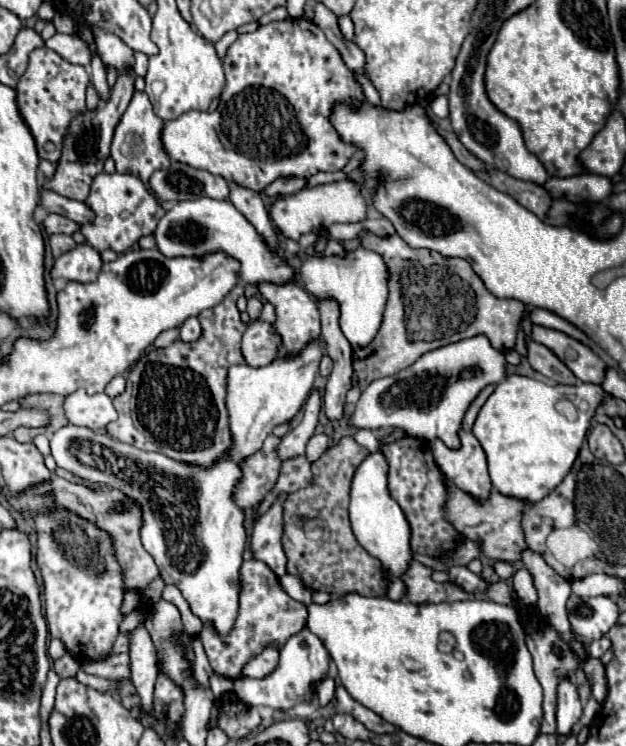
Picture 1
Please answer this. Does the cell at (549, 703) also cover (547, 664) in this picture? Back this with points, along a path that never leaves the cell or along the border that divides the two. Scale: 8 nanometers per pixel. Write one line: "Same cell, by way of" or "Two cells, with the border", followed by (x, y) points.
Same cell, by way of (550, 684)

